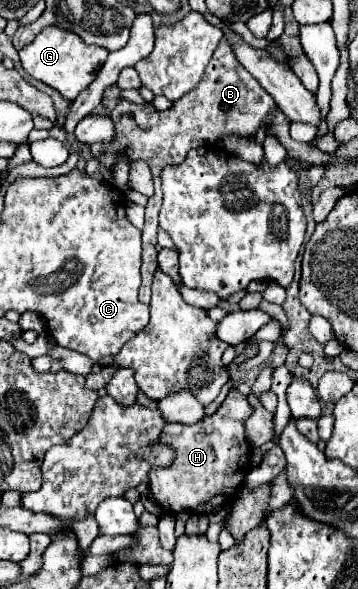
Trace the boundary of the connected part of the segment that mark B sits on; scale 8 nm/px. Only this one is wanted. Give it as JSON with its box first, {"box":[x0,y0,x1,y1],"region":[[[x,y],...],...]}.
{"box":[91,38,337,304],"region":[[[221,38],[213,60],[209,62],[209,68],[205,70],[205,80],[195,88],[195,92],[189,92],[189,96],[183,96],[177,100],[169,110],[159,112],[151,104],[133,104],[127,100],[119,100],[111,112],[111,120],[115,124],[115,136],[107,144],[91,144],[91,156],[103,164],[105,168],[113,168],[119,162],[133,164],[135,160],[145,160],[153,172],[155,182],[155,194],[148,199],[145,207],[145,224],[143,226],[143,266],[141,266],[141,288],[139,288],[139,300],[149,304],[151,298],[151,280],[153,272],[157,268],[157,226],[159,226],[159,210],[163,204],[163,192],[161,192],[161,170],[171,164],[181,164],[187,158],[187,152],[193,148],[201,148],[207,142],[215,142],[221,136],[239,134],[239,136],[255,136],[263,122],[273,116],[273,122],[265,124],[265,134],[275,136],[279,144],[287,150],[287,156],[299,162],[305,162],[309,166],[331,166],[335,164],[337,154],[321,152],[319,148],[297,142],[289,136],[289,120],[287,116],[277,108],[275,100],[257,84],[257,80],[243,68],[243,64],[237,60],[233,52],[233,44],[229,38]]]}

